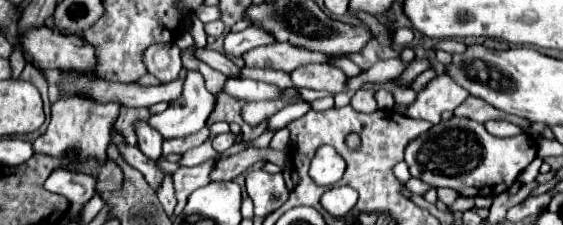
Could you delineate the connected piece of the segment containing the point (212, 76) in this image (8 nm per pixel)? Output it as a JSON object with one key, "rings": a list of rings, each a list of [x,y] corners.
{"rings":[[[194,47],[182,51],[182,63],[184,63],[184,67],[186,67],[186,69],[192,69],[192,71],[198,69],[198,71],[202,73],[202,77],[204,77],[204,81],[206,81],[206,89],[208,89],[210,93],[214,93],[214,95],[222,93],[222,91],[224,91],[224,83],[226,83],[226,75],[220,73],[220,71],[214,71],[212,67],[204,65],[202,61],[194,61],[194,57],[188,57],[188,53],[192,53],[192,49],[194,49]]]}

